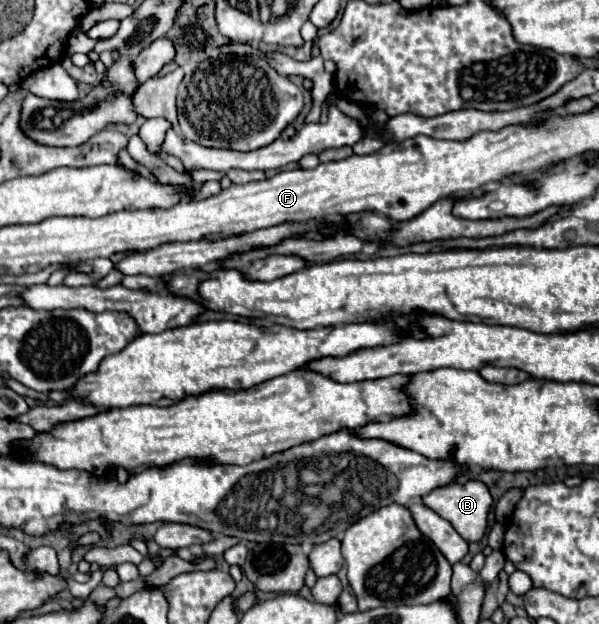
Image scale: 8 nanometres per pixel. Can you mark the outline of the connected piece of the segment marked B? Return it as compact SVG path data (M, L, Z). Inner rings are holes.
M466 481L466 483L452 483L446 487L438 487L432 493L424 495L422 503L432 511L436 511L446 521L450 521L452 527L458 531L458 535L464 537L468 543L476 543L484 537L488 525L488 511L492 507L492 497L482 481Z

